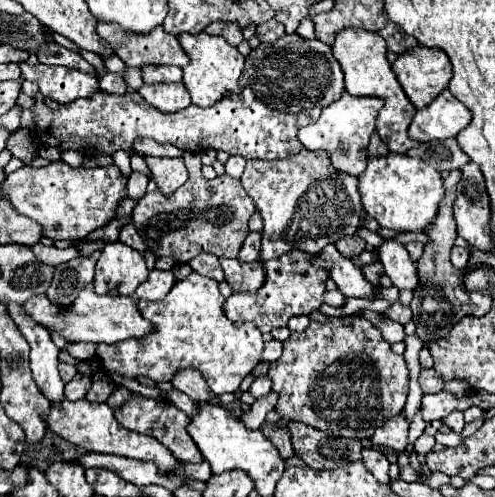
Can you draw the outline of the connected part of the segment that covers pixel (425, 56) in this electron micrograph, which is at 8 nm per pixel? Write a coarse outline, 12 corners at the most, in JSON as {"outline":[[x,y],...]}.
{"outline":[[413,47],[391,65],[409,101],[427,107],[451,79],[441,49]]}

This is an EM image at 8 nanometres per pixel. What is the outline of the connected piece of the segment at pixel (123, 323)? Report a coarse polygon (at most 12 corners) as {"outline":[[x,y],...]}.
{"outline":[[35,295],[27,317],[69,341],[119,343],[151,323],[133,297]]}

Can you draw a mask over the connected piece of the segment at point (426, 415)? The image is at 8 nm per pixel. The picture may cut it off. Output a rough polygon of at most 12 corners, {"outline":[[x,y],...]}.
{"outline":[[451,393],[423,395],[423,421],[445,419],[451,411],[465,411],[471,397]]}

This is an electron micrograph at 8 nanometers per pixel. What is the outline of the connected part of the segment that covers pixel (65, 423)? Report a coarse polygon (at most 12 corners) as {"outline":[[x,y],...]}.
{"outline":[[107,403],[51,407],[51,431],[85,451],[151,461],[179,461],[157,439],[127,431]]}

